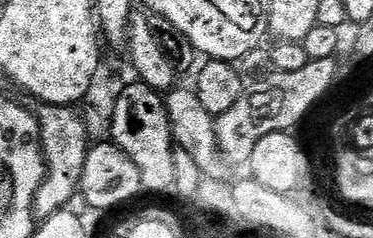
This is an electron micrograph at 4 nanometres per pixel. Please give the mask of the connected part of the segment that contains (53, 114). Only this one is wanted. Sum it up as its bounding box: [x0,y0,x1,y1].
[33,103,91,217]

